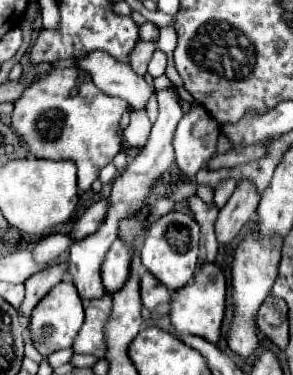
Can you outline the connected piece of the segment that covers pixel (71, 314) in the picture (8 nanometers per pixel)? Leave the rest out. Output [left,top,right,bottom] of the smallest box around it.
[30,281,84,357]

